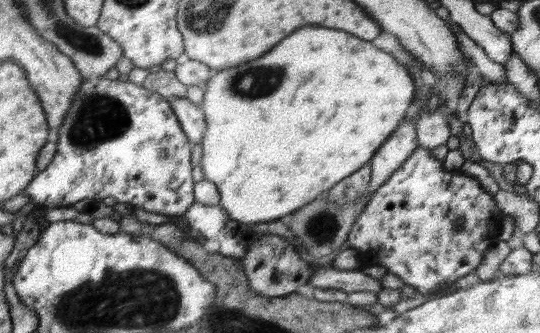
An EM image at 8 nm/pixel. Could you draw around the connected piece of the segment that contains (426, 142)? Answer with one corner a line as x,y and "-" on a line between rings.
426,106
421,110
416,124
417,144
424,149
434,149
446,144
450,139
448,118
440,111
428,114

